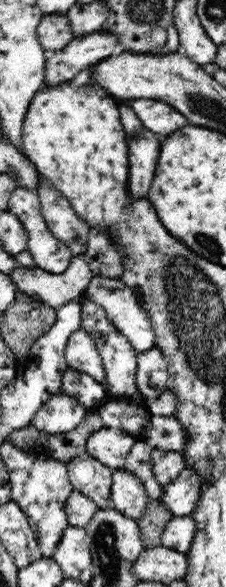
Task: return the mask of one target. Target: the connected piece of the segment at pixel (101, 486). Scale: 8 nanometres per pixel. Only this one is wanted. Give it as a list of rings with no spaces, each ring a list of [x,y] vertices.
[[[81,454],[66,463],[70,483],[75,491],[95,501],[98,510],[113,509],[111,502],[111,474],[107,468],[89,454]]]

